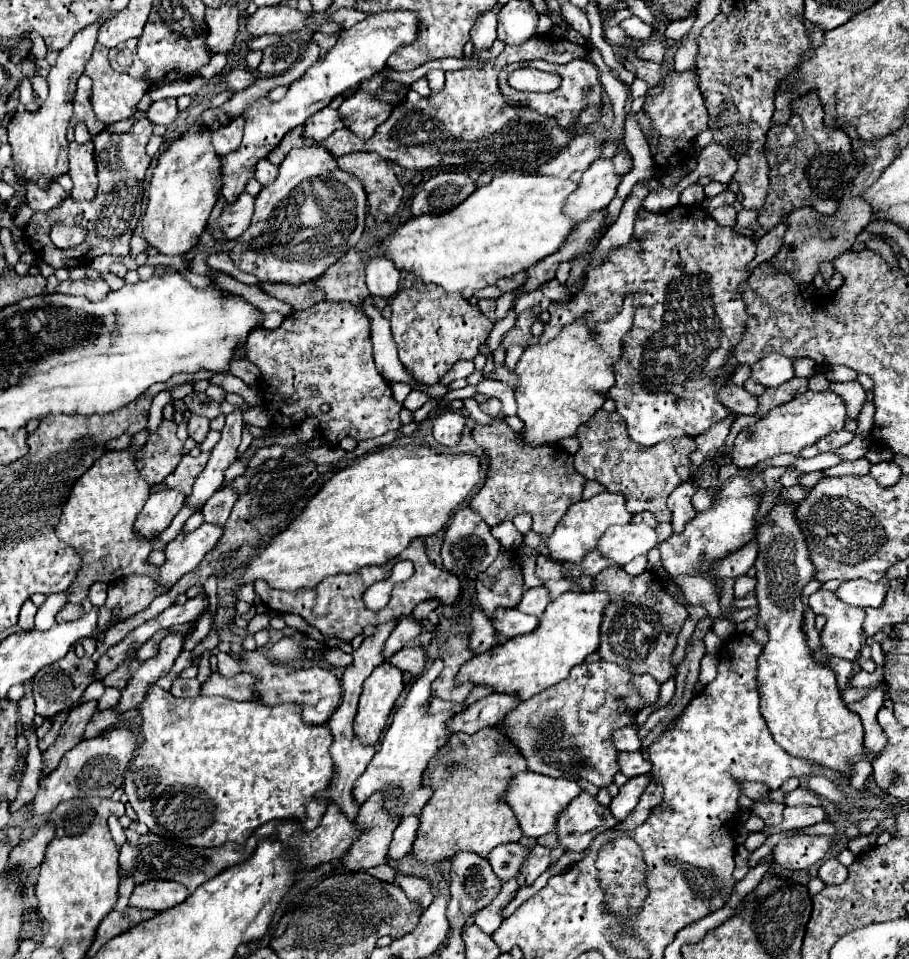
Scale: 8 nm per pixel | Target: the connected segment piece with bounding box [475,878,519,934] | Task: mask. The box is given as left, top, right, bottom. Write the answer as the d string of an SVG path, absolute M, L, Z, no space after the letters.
M517 878L509 880L509 882L503 882L501 884L501 892L497 894L497 898L493 898L483 910L479 910L475 914L475 924L485 932L485 934L493 934L499 924L501 924L501 912L503 908L509 904L511 896L517 892Z

